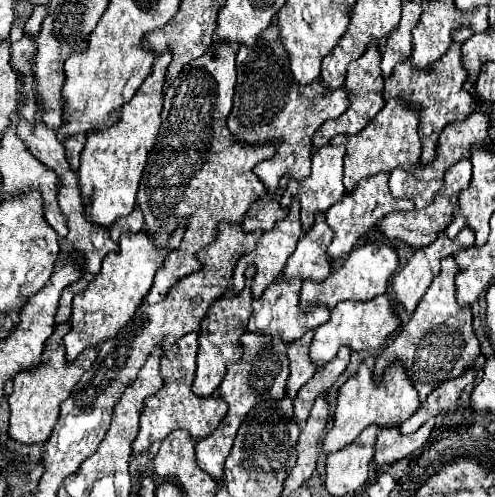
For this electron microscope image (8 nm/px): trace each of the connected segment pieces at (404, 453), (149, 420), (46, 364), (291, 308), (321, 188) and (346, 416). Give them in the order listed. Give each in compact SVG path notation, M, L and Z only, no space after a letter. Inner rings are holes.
M427 421L421 429L417 429L409 437L401 437L397 429L381 429L375 443L375 457L373 457L375 469L379 471L383 465L393 465L395 461L409 457L415 449L419 449L427 441L433 425L435 421Z
M187 333L171 345L163 357L161 357L161 377L163 377L163 387L145 399L145 409L141 413L141 425L139 425L139 435L133 441L133 459L141 457L155 441L165 439L171 431L183 429L191 435L191 439L197 443L205 437L209 437L221 423L221 419L227 413L227 405L223 399L215 397L197 397L191 393L191 383L193 383L193 373L195 373L195 357L197 357L197 333Z
M69 322L57 324L54 332L45 341L43 359L37 367L17 373L13 393L9 395L9 407L11 407L11 423L9 423L9 437L21 445L35 445L45 443L49 439L49 433L59 421L59 405L69 397L73 385L81 379L81 375L89 370L91 363L97 359L98 349L90 347L84 350L73 365L67 365L65 361L65 346L63 337L67 334L71 325ZM23 377L23 379L19 379Z
M281 277L275 279L263 293L261 299L253 301L253 315L249 319L247 329L257 335L269 335L279 337L283 343L295 343L299 337L303 337L307 331L315 331L321 323L329 321L327 309L313 309L313 313L301 313L297 309L297 293L301 289L301 281L293 281L293 285L281 285Z
M327 145L325 149L319 149L317 153L313 153L313 165L311 165L311 175L305 181L289 181L283 197L281 197L281 205L287 209L295 199L301 203L301 225L305 231L311 229L313 221L315 221L315 213L325 213L331 205L335 205L337 201L341 201L345 197L345 187L343 187L343 157L345 157L345 149L341 147L331 147Z
M361 363L359 371L339 389L337 395L337 407L333 415L333 429L327 431L325 439L321 441L321 451L325 455L341 451L349 447L365 427L379 425L379 427L397 427L403 421L407 421L415 411L419 409L417 391L405 377L405 371L401 369L401 363L395 363L385 371L385 379L381 383L373 381L373 367L367 363Z

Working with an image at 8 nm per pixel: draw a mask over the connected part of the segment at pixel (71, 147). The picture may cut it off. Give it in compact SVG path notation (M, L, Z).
M79 133L77 137L71 137L67 143L65 143L65 153L67 153L67 161L69 161L69 165L71 165L71 169L77 173L77 169L79 169L79 155L81 155L81 151L83 151L83 147L85 147L85 133Z

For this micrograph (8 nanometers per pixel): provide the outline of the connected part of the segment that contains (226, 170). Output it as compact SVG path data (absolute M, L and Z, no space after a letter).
M211 45L205 55L193 59L185 69L179 73L179 77L173 81L173 85L165 91L163 97L163 111L161 111L161 127L157 133L157 141L153 149L147 155L147 165L143 169L143 177L139 183L137 193L137 205L145 217L145 233L149 239L161 243L169 241L171 233L179 225L179 219L185 219L185 235L177 249L169 251L165 257L163 269L157 271L155 283L145 297L147 305L163 301L171 287L187 277L189 273L201 271L203 263L197 259L197 253L205 247L209 247L219 233L219 223L241 223L245 219L245 213L249 211L251 203L255 203L261 195L265 195L265 187L261 181L253 175L253 165L257 161L263 161L265 157L273 155L273 145L265 147L247 147L237 141L233 141L233 135L229 133L225 125L225 117L231 111L233 103L233 91L235 91L235 51L231 45Z

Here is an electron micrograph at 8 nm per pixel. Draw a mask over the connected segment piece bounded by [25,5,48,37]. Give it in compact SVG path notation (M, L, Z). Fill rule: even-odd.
M37 5L34 7L34 11L31 17L27 20L27 25L25 25L25 31L29 31L31 37L37 35L37 31L39 31L39 27L41 27L47 15L47 10L48 8L45 5Z

